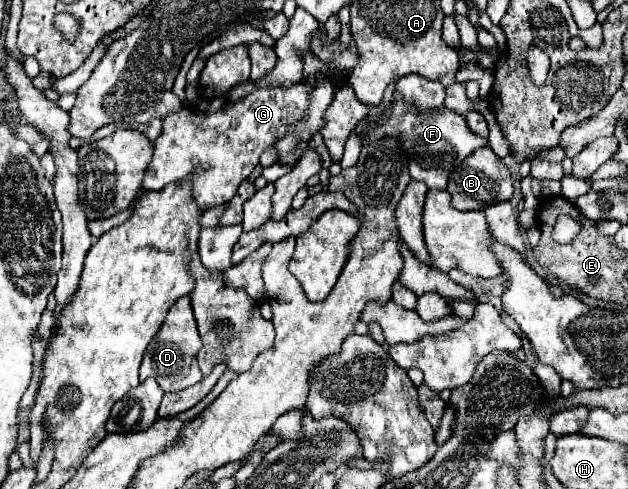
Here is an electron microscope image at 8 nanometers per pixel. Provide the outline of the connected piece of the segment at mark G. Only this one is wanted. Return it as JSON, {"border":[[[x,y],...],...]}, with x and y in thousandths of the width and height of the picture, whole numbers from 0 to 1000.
{"border":[[[476,164],[457,180],[444,180],[444,176],[441,180],[406,180],[400,192],[387,196],[381,209],[361,209],[346,229],[326,233],[326,241],[320,241],[320,229],[314,221],[291,213],[291,225],[260,241],[260,270],[247,286],[247,311],[244,311],[244,327],[234,344],[234,356],[228,360],[228,384],[231,389],[256,389],[269,372],[279,372],[279,368],[298,364],[301,356],[311,356],[311,368],[307,368],[311,389],[307,393],[311,393],[311,405],[314,405],[320,429],[330,429],[336,421],[368,409],[374,401],[374,389],[381,384],[381,376],[412,335],[412,319],[425,303],[438,299],[438,290],[444,282],[451,282],[457,274],[457,266],[486,237],[486,229],[492,225],[492,213],[495,213],[492,196],[498,184],[502,180],[495,176],[495,164]]]}

